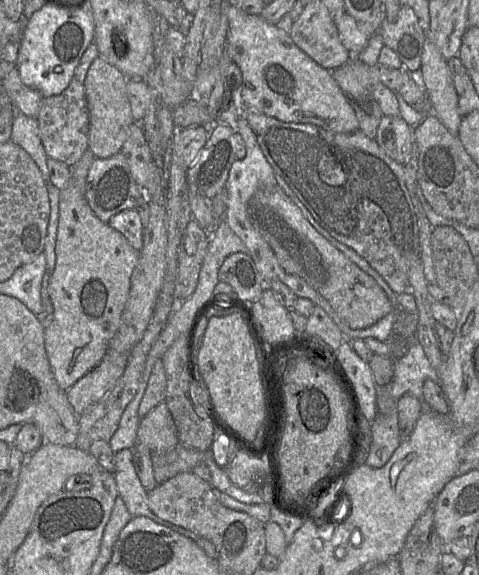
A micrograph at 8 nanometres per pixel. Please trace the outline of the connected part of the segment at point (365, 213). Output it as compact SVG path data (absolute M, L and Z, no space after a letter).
M244 107L241 118L244 118L247 121L252 131L255 133L257 142L267 161L273 167L275 173L280 175L281 178L289 185L294 194L307 208L314 220L326 229L333 238L352 248L361 257L363 257L372 266L372 268L381 275L395 294L405 293L409 289L409 268L412 263L421 258L422 253L419 220L406 184L405 165L390 158L380 148L375 139L367 137L361 130L352 133L337 133L309 123L283 122L249 107Z

